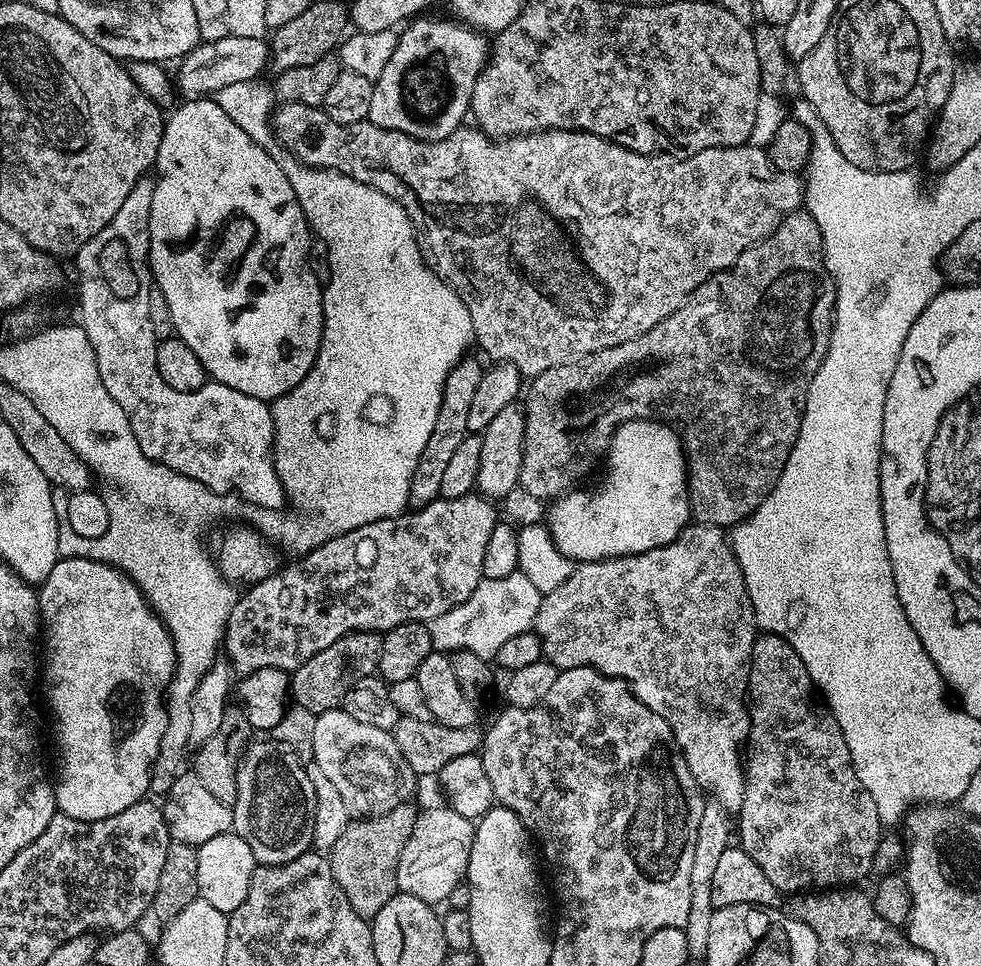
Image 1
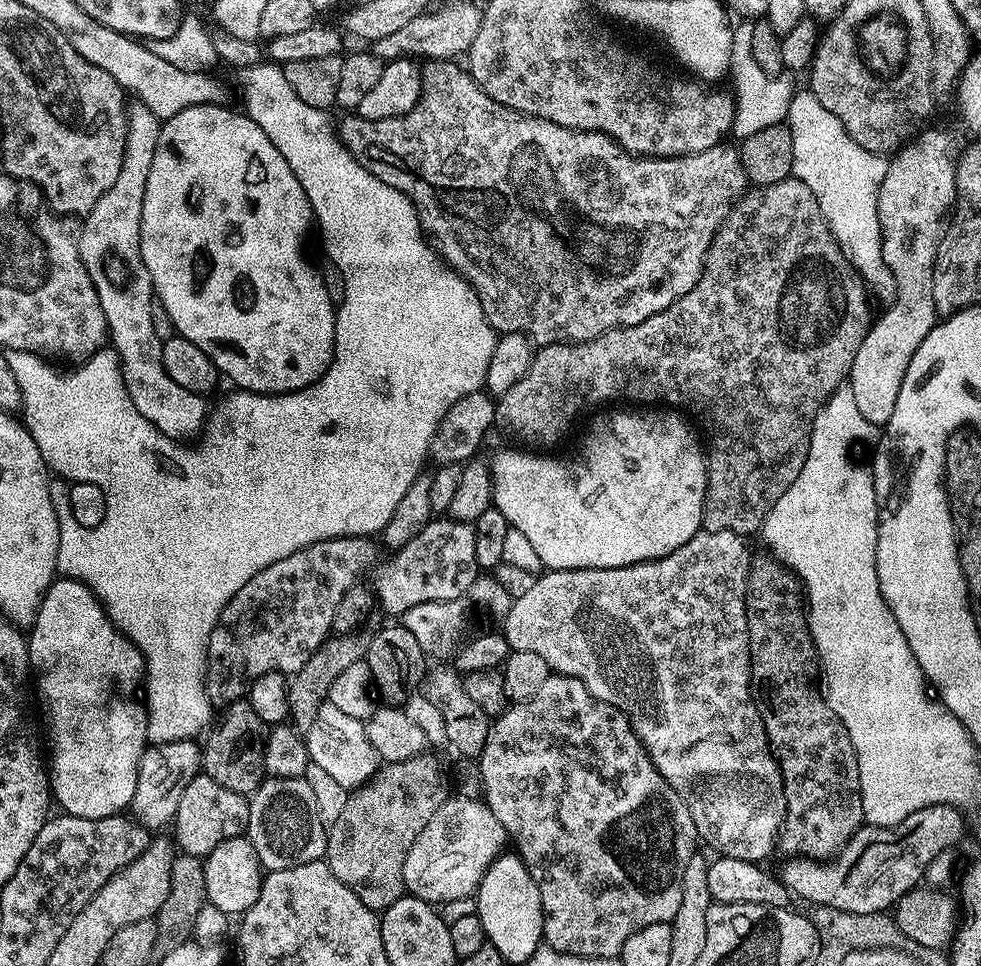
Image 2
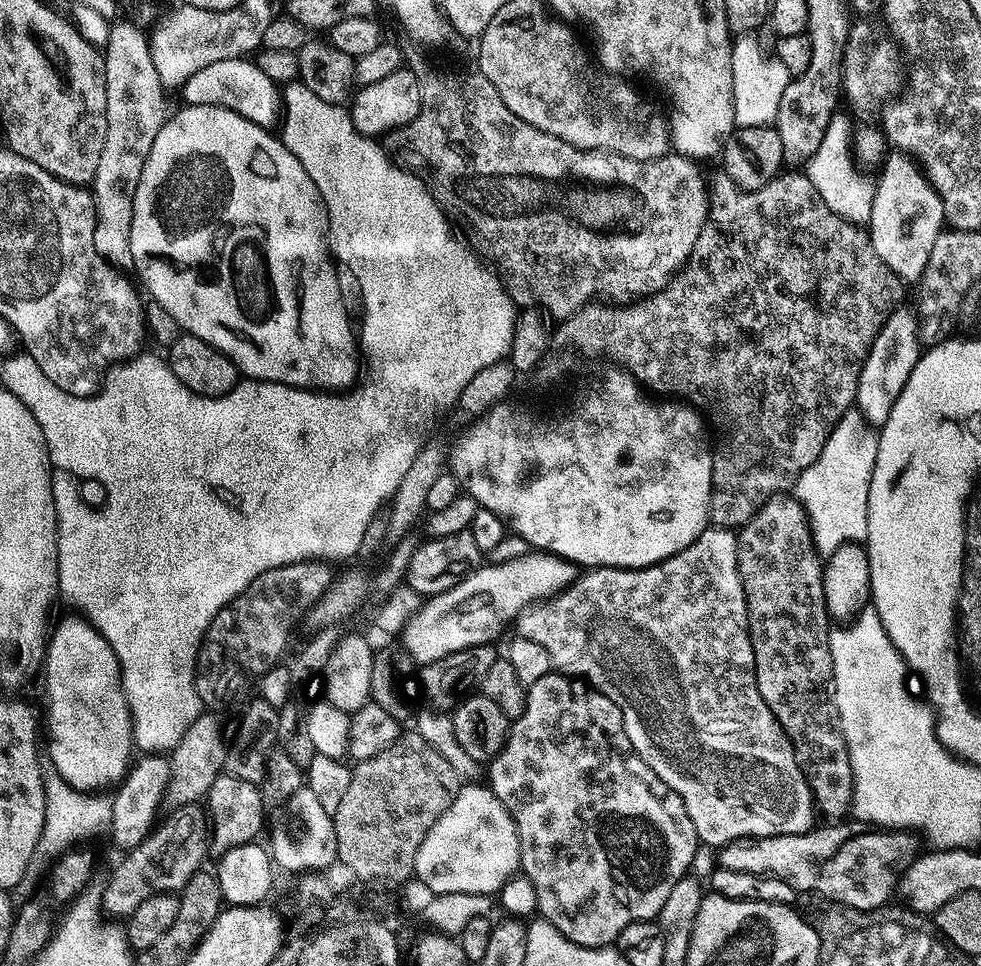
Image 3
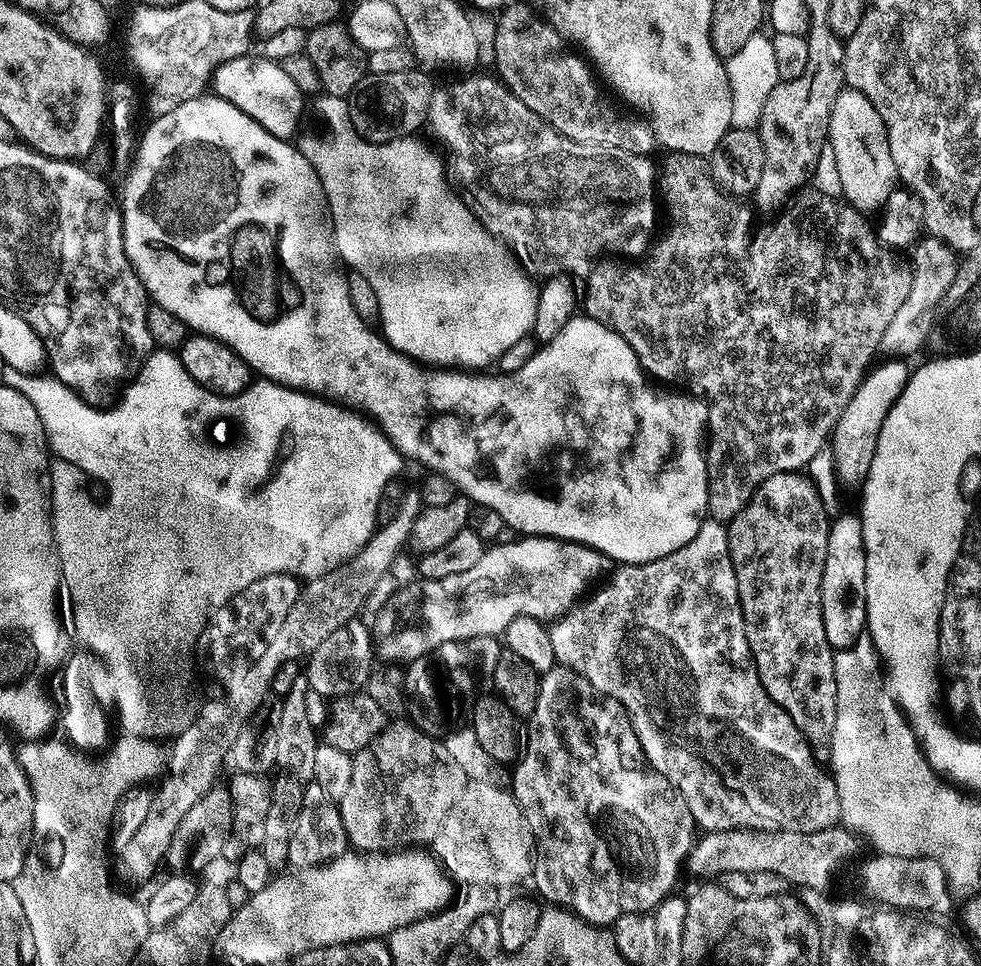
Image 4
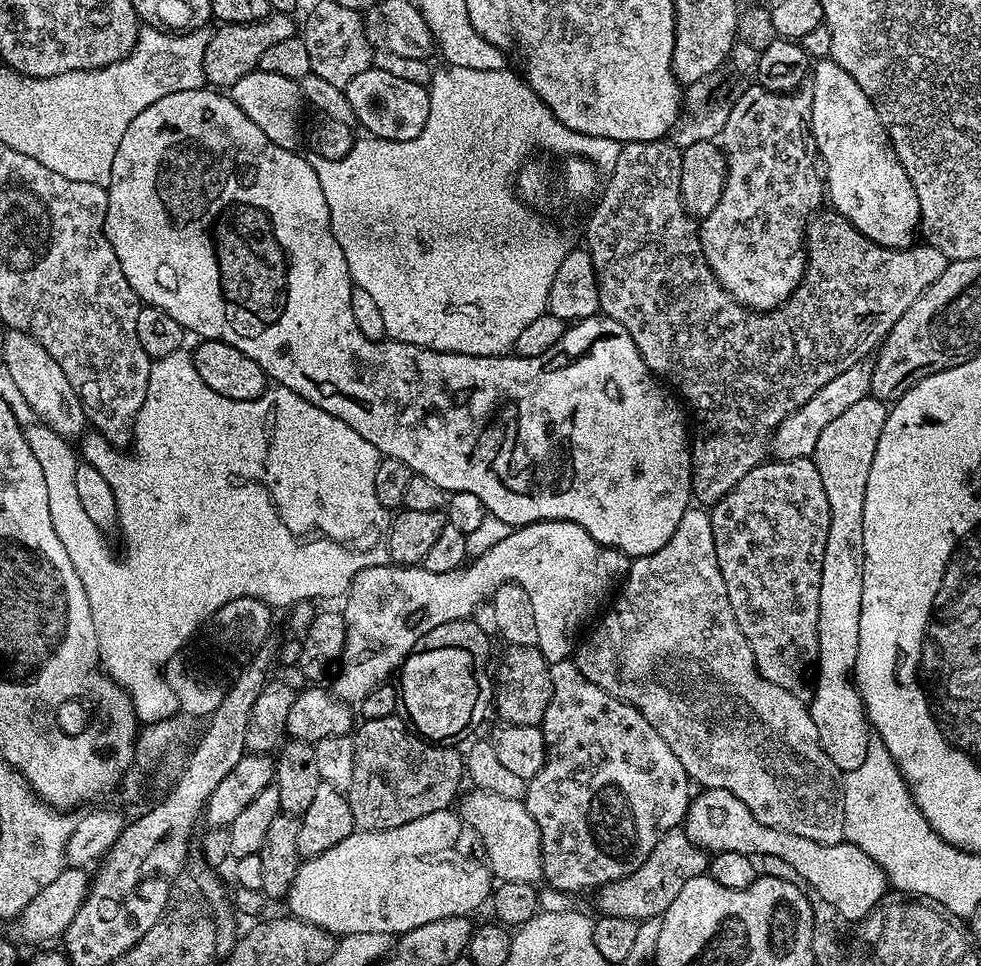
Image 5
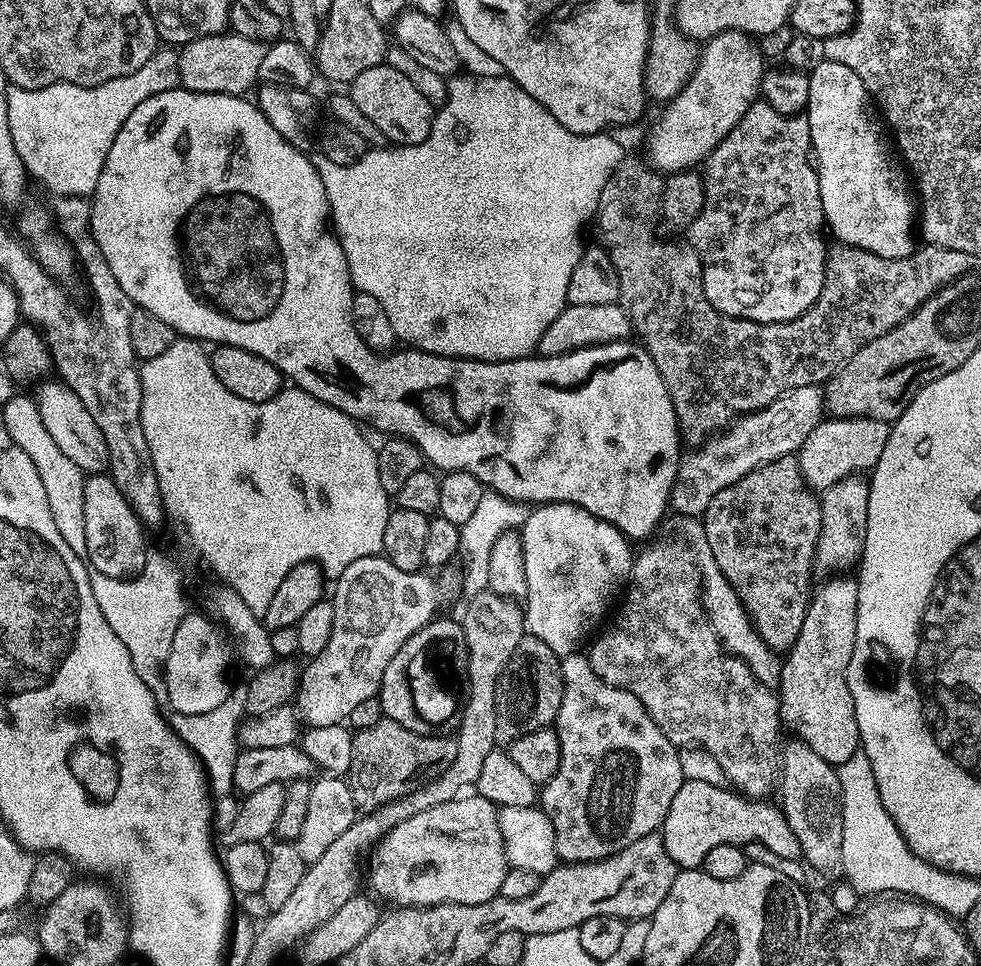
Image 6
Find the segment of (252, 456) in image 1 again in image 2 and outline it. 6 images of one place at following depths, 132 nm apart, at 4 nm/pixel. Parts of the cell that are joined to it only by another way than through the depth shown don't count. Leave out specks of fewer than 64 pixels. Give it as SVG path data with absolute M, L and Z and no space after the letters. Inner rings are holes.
M134 284L134 288L130 288L128 292L106 292L106 294L108 310L104 317L108 323L108 340L112 351L120 359L120 374L130 394L130 402L134 402L138 414L142 414L142 418L146 418L146 422L154 425L166 438L177 442L191 441L188 439L203 426L204 419L208 416L208 408L204 405L205 397L198 392L182 390L182 386L178 386L178 382L174 382L174 378L166 374L162 366L162 342L158 334L154 334L154 325L150 318L152 300L144 300L144 288L140 288L140 284Z

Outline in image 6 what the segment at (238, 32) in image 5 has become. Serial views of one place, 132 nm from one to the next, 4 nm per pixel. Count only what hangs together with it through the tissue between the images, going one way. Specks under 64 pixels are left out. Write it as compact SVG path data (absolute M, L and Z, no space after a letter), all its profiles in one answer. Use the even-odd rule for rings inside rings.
M231 30L191 40L178 52L179 87L202 94L244 96L248 91L251 93L260 80L258 66L262 63L267 49L268 44L254 38L242 38L242 34Z

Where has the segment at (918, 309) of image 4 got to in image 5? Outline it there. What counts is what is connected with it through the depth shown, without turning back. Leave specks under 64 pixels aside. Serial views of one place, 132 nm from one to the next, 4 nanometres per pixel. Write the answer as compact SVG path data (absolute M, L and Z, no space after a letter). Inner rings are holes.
M859 363L850 366L850 370L842 370L842 374L838 374L838 378L826 382L826 386L822 386L822 390L818 390L818 394L814 394L814 398L810 398L810 402L798 406L798 410L794 410L776 427L769 443L771 459L793 460L803 456L811 457L822 430L825 430L826 426L834 421L834 418L838 418L840 414L845 413L854 403L867 397L871 387L871 367Z

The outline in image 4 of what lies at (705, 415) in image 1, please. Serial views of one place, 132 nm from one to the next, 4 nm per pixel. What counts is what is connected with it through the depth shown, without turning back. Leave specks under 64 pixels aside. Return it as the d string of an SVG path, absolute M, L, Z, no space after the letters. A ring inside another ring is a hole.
M669 153L665 155L665 160L661 164L653 162L648 168L648 188L655 193L658 190L658 196L664 199L664 208L668 211L668 229L661 234L656 240L656 245L652 248L652 253L643 260L637 259L636 263L636 348L634 354L638 358L641 368L653 381L665 380L668 384L673 384L676 390L683 390L687 395L695 396L696 399L704 401L708 405L708 422L706 425L706 455L708 457L708 511L707 515L711 519L721 522L732 520L745 505L748 504L750 497L756 493L756 487L762 482L766 482L766 478L774 478L774 474L782 474L783 472L800 472L807 469L808 463L820 452L825 451L826 445L829 443L830 437L835 430L839 416L845 410L847 403L850 402L851 396L856 393L861 380L864 379L869 371L870 365L877 359L880 352L880 343L882 342L882 334L886 334L886 326L890 326L890 321L894 318L894 313L902 306L902 302L906 302L906 294L910 294L910 286L912 285L912 270L907 263L899 264L896 261L897 253L893 249L881 244L880 238L875 227L868 225L869 217L861 212L858 208L853 208L851 204L843 199L835 196L827 196L815 190L805 191L803 194L797 195L783 209L784 214L773 224L772 229L768 232L768 252L764 248L760 248L757 252L752 252L752 248L748 245L748 222L750 216L746 209L736 200L731 200L718 187L715 180L712 179L709 169L706 167L705 161L699 156L690 156L684 153Z

